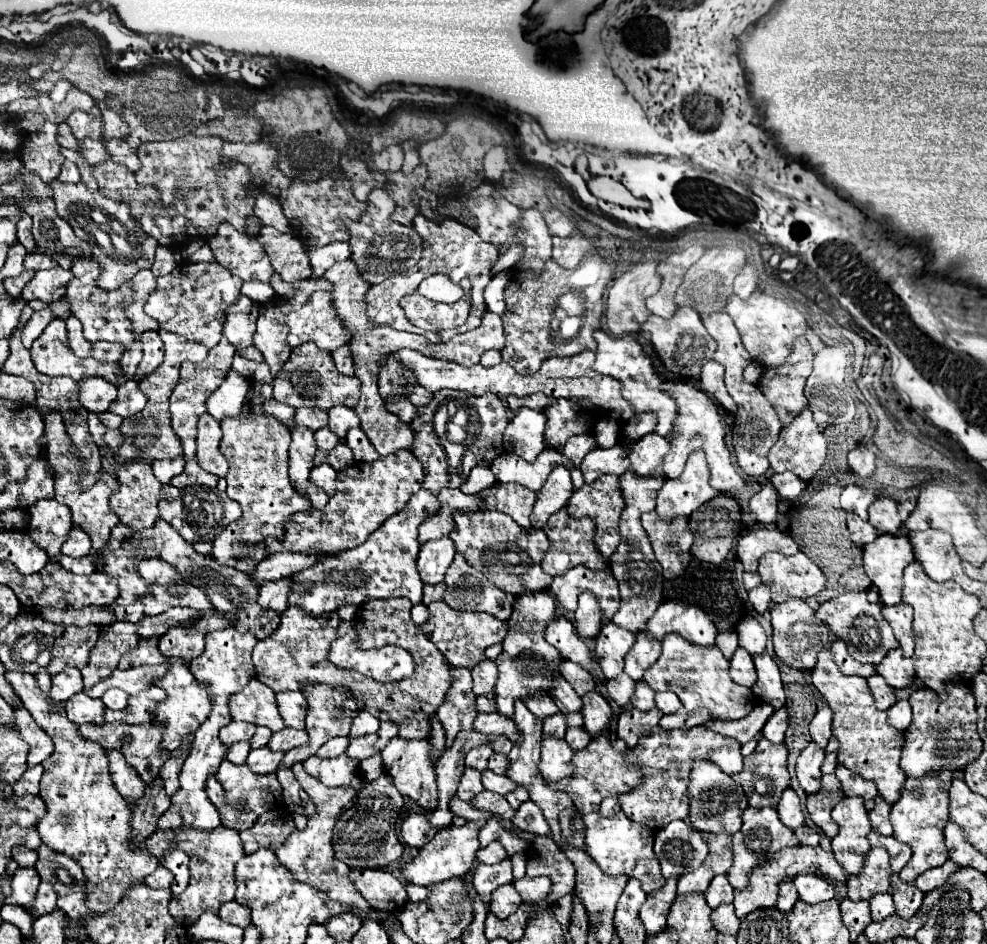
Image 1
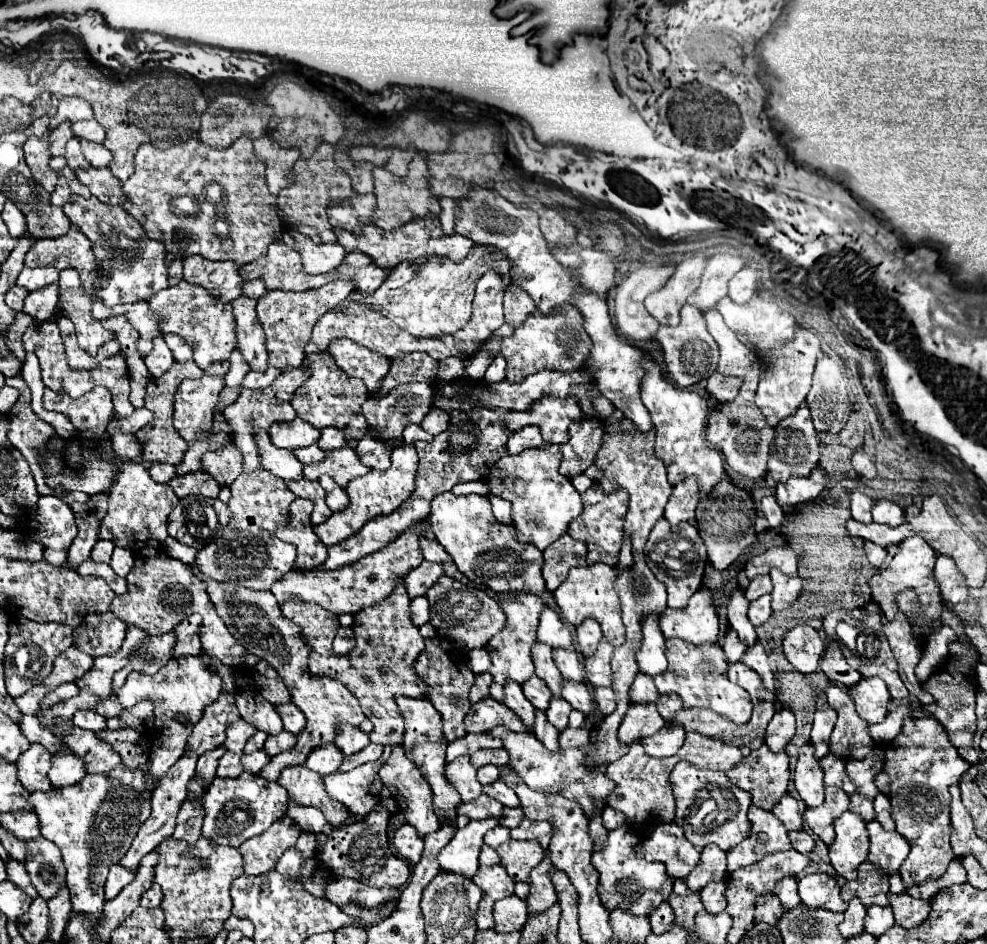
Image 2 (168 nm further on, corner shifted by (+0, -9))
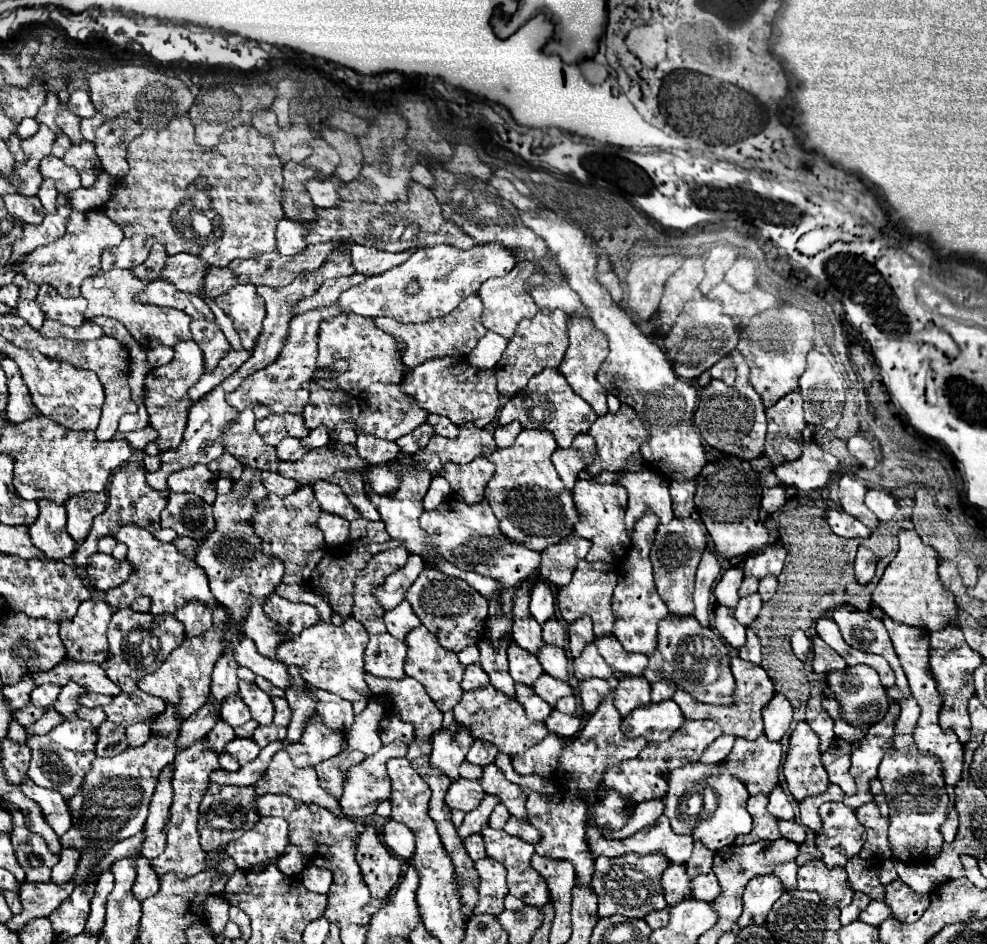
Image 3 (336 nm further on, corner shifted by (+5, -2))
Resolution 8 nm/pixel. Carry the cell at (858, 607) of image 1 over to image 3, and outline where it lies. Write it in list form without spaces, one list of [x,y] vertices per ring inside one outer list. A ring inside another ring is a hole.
[[[838,606],[832,612],[832,620],[838,624],[842,638],[848,646],[862,650],[862,652],[872,652],[880,654],[888,660],[896,674],[896,686],[890,688],[890,698],[902,700],[904,696],[910,696],[910,688],[904,676],[904,670],[898,662],[898,656],[890,644],[890,638],[886,634],[886,628],[874,612],[862,612],[862,610],[850,610],[848,606]]]

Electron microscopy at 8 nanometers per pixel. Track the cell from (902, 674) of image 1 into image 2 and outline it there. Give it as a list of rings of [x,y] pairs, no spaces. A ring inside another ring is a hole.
[[[885,665],[859,667],[857,671],[859,671],[863,677],[873,677],[873,675],[881,677],[881,679],[887,683],[887,689],[889,689],[889,693],[891,693],[891,699],[893,699],[893,701],[905,701],[905,699],[909,697],[909,691],[907,691],[907,687],[903,685],[903,681],[901,681],[899,673],[889,671]]]

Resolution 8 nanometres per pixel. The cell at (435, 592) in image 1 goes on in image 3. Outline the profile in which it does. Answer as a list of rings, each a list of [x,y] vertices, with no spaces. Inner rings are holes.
[[[402,600],[396,608],[388,610],[384,614],[384,624],[388,628],[388,632],[392,636],[398,636],[398,638],[406,638],[406,634],[414,628],[418,628],[422,622],[420,618],[414,614],[412,606],[408,600]]]

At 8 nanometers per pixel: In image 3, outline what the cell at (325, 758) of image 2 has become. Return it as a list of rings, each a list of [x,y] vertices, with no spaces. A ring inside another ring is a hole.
[[[314,716],[312,720],[308,720],[304,736],[298,742],[288,744],[286,750],[296,766],[316,766],[336,756],[342,750],[342,742],[344,736],[340,736],[340,732],[330,730],[328,726],[324,726],[320,716]]]

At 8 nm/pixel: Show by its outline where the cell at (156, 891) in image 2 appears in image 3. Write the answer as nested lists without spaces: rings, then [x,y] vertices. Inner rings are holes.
[[[140,856],[140,860],[136,860],[136,884],[134,884],[134,896],[144,902],[146,898],[154,896],[158,892],[158,876],[156,872],[150,868],[148,860],[144,860]]]

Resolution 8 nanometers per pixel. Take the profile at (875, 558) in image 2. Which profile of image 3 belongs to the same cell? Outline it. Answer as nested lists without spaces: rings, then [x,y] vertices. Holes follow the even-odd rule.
[[[860,546],[858,548],[858,554],[856,554],[856,560],[854,560],[854,570],[856,570],[856,578],[860,584],[868,584],[872,578],[874,578],[874,572],[876,572],[876,554],[866,548],[866,546]]]

